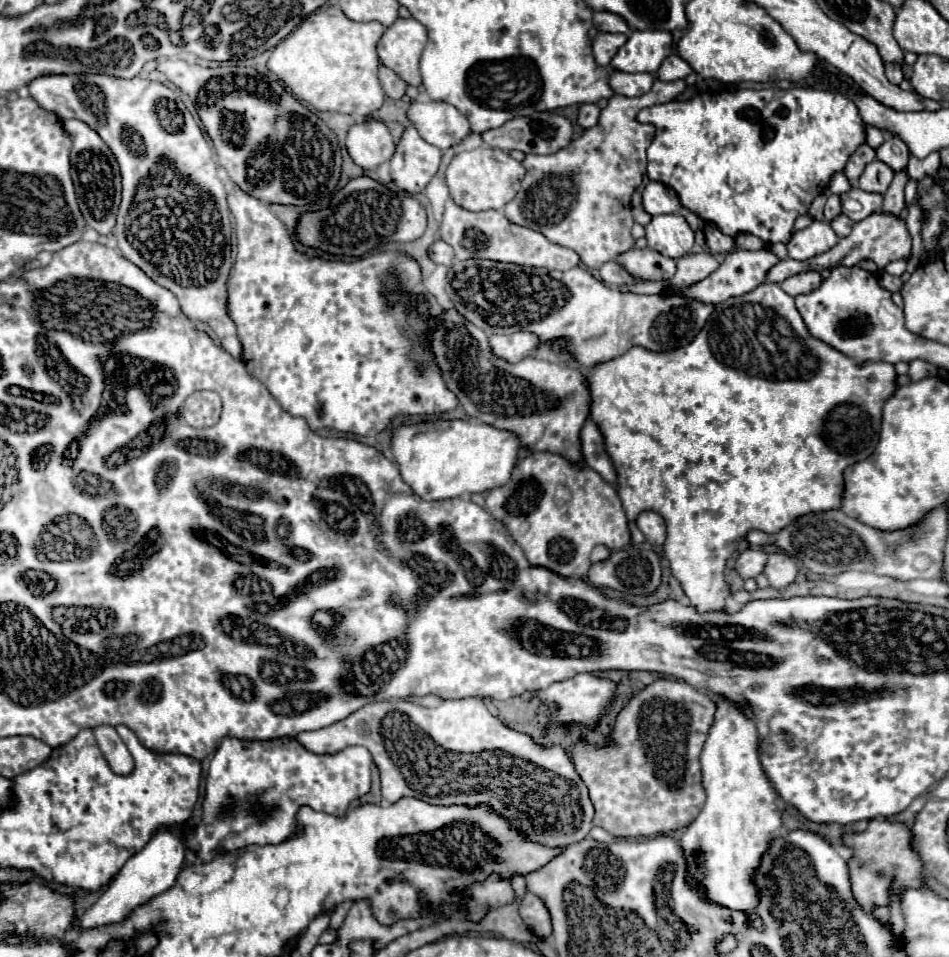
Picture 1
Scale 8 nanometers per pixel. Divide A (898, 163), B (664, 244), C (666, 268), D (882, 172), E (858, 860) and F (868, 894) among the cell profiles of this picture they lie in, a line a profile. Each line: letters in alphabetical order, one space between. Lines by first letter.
A
B
C
D
E F

